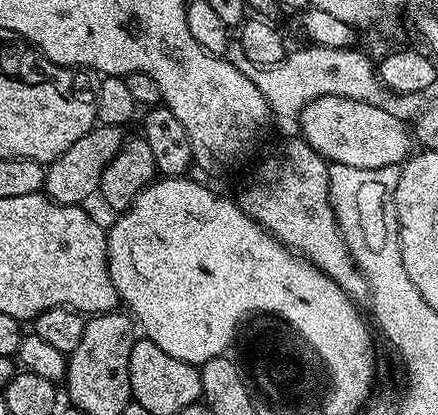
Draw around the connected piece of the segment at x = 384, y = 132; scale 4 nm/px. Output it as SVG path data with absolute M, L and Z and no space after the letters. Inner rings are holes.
M320 96L319 99L314 99L303 107L301 113L297 115L296 122L298 122L299 128L302 129L300 131L302 141L307 142L320 157L325 158L327 163L330 164L348 164L352 168L384 168L385 166L398 166L406 162L412 154L412 149L410 150L410 146L412 147L412 134L407 123L397 119L396 116L392 116L389 112L384 112L383 108L373 107L372 104L362 103L360 100L346 99L344 96Z

